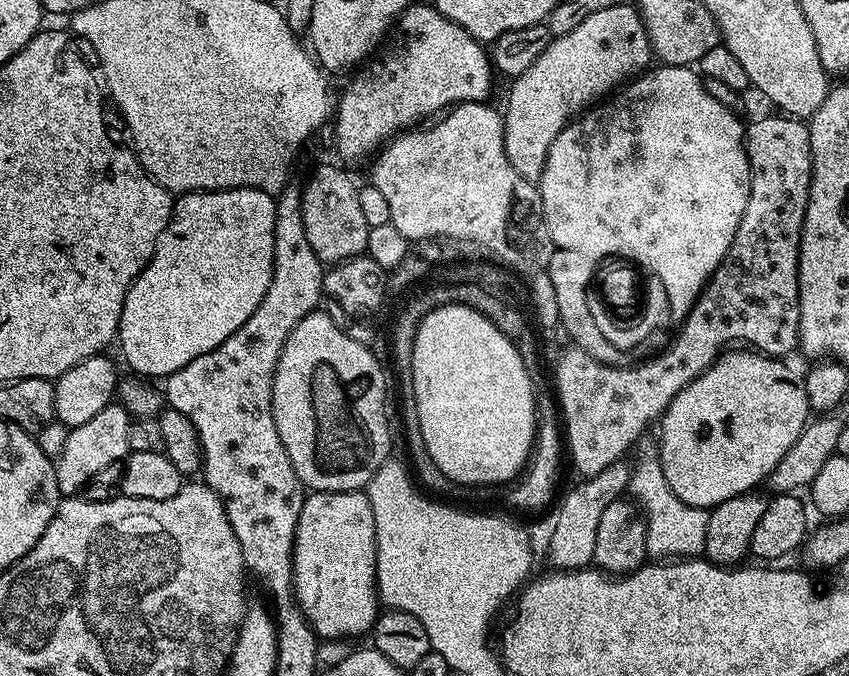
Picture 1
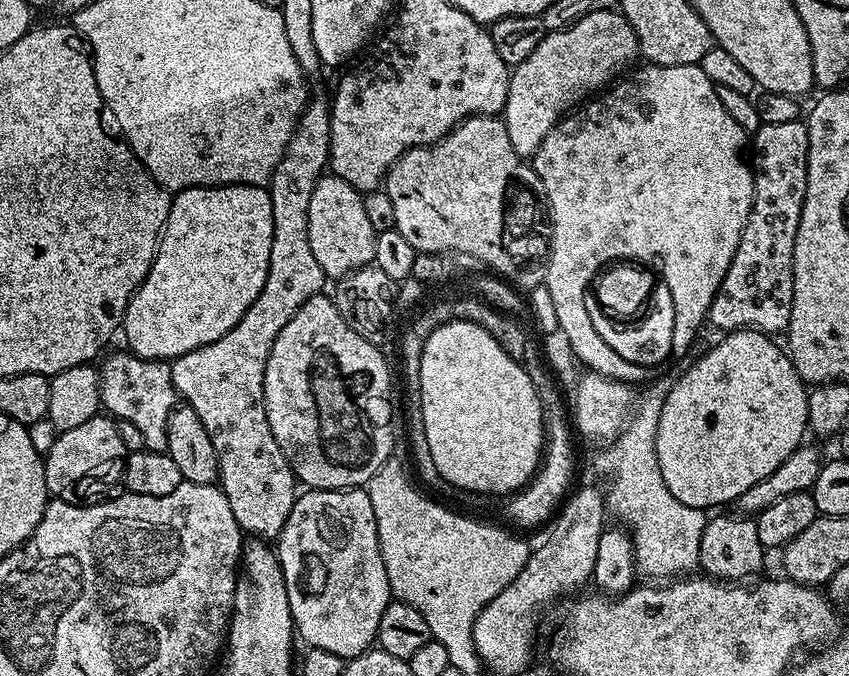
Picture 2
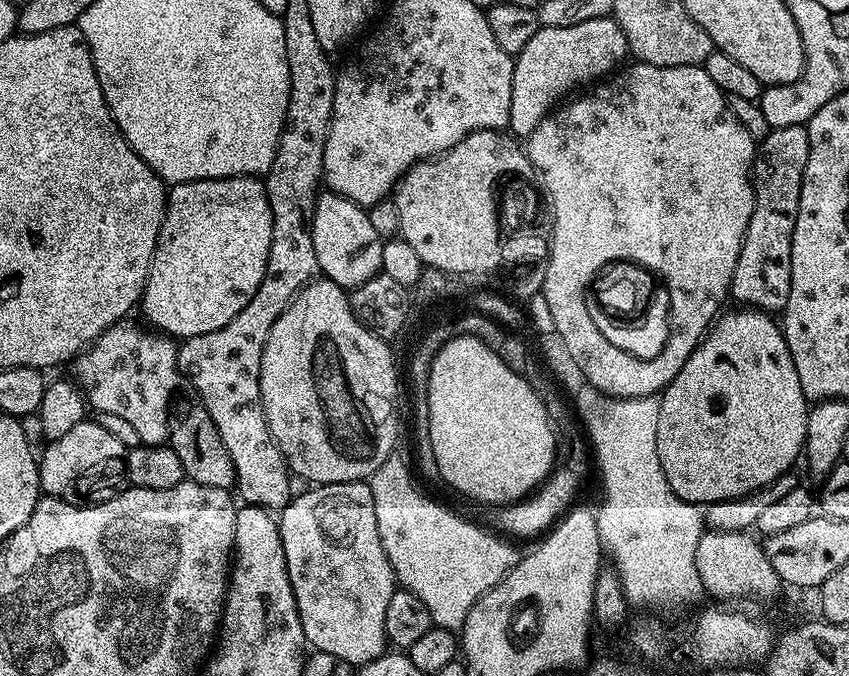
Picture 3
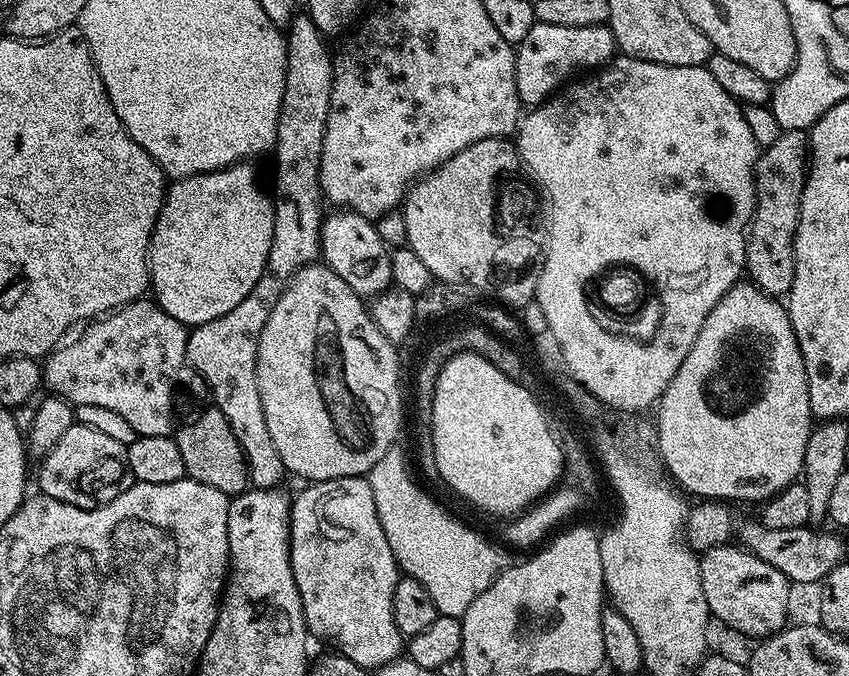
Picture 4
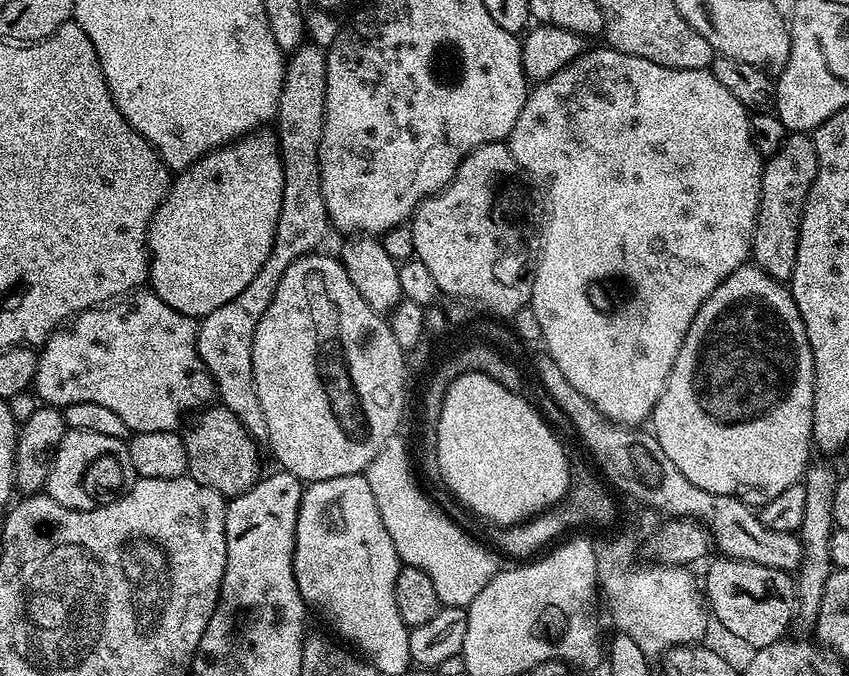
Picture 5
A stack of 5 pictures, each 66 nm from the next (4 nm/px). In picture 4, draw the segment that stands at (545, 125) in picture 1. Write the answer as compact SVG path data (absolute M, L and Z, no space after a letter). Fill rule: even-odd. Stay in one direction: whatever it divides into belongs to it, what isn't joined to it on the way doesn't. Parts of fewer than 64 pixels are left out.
M539 22L530 26L530 34L526 34L526 38L522 38L522 42L515 45L515 49L516 85L520 103L524 106L543 104L549 96L565 87L577 74L585 70L599 69L618 52L616 39L607 24L550 26ZM583 68L588 69L583 70ZM575 72L580 73L575 74Z

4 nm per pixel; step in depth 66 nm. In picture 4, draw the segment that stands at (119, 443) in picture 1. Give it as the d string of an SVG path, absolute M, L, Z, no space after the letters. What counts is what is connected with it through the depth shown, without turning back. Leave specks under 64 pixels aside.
M75 422L68 427L66 434L62 434L62 438L58 438L56 445L39 464L39 491L58 502L79 508L98 508L101 504L108 504L134 483L132 471L128 469L127 447L114 442L114 438L107 434Z

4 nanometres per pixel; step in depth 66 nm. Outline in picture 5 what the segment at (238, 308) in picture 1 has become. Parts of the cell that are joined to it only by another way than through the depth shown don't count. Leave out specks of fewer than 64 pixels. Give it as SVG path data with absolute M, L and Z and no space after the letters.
M257 130L249 132L248 135L240 137L238 140L225 144L222 148L213 148L198 162L194 162L188 168L179 173L180 176L171 181L168 185L168 193L164 200L156 208L152 220L148 224L148 254L150 257L150 288L174 310L193 318L203 318L210 315L218 306L226 306L230 298L238 298L246 286L250 286L254 274L262 270L262 262L266 262L266 257L270 255L270 246L274 242L274 234L278 226L278 214L282 210L282 186L284 185L284 171L280 161L280 145L273 133L268 130Z

